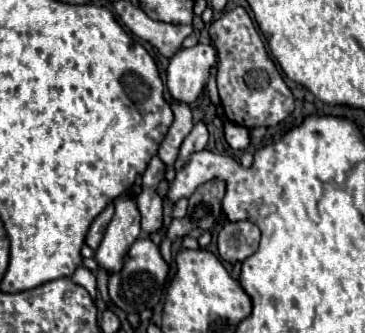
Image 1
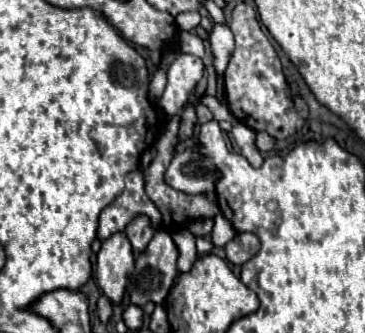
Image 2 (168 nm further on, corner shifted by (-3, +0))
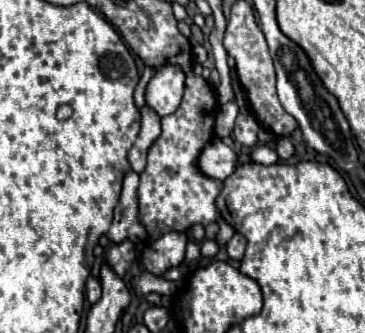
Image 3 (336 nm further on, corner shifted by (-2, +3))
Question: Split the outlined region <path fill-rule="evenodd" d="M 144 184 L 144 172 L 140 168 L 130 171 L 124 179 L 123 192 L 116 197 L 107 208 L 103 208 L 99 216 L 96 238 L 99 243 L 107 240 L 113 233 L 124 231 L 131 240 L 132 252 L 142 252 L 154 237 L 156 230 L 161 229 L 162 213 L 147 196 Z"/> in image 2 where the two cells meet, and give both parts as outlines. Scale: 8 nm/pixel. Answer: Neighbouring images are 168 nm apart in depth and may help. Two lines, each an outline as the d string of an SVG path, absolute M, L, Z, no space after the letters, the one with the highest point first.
M140 168L130 171L124 179L123 192L99 216L96 238L99 243L107 240L113 233L124 231L134 217L147 216L153 227L161 229L162 213L147 196L144 172Z
M147 216L134 217L130 221L124 234L131 240L132 252L142 252L147 248L147 244L154 237L156 229L152 225L151 219Z

